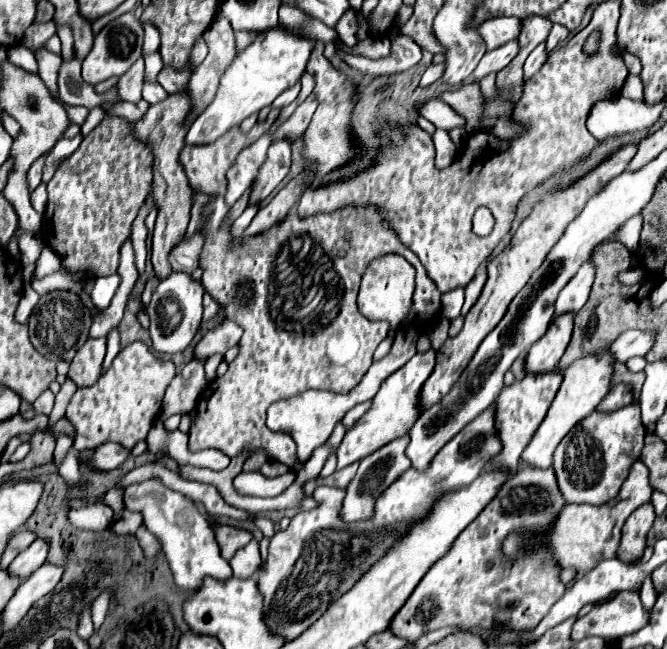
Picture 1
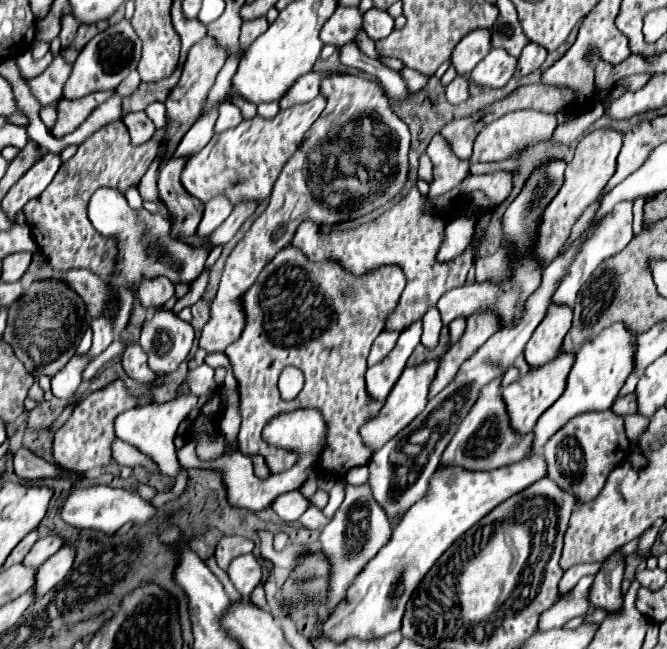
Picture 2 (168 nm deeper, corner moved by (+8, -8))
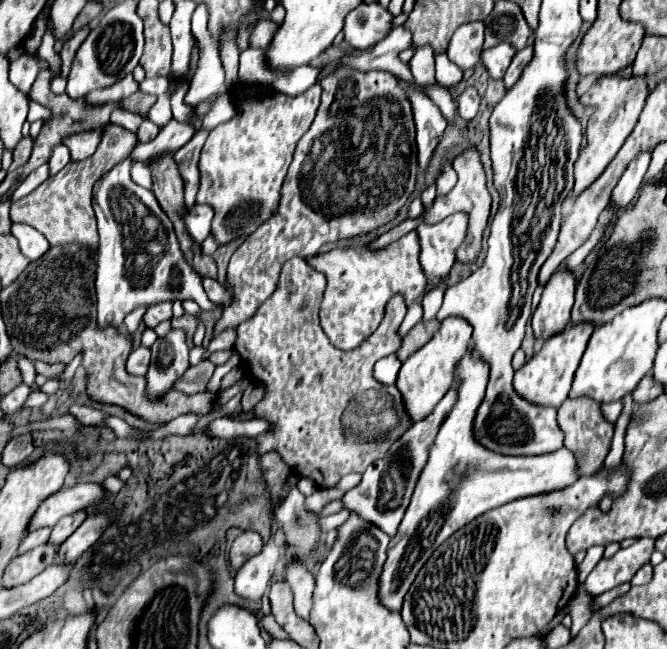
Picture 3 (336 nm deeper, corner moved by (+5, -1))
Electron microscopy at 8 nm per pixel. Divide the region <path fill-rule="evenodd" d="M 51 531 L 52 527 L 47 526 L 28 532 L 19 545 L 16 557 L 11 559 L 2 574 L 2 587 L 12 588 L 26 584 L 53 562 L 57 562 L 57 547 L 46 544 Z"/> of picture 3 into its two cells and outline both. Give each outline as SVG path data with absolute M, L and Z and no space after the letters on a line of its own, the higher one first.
M47 526L35 529L35 531L32 532L28 532L25 539L23 539L23 543L19 545L17 555L25 554L25 552L29 552L36 548L37 546L47 543L51 531L52 527Z
M46 543L25 554L16 555L14 559L11 559L10 564L7 564L2 574L2 587L12 588L26 584L53 562L57 562L56 556L57 547Z

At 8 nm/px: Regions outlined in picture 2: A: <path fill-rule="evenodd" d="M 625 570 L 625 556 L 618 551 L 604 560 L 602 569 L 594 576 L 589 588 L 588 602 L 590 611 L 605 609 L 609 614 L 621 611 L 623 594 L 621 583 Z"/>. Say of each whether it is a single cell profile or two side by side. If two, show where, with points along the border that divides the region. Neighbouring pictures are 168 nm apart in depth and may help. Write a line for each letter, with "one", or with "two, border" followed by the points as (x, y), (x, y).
A: one

